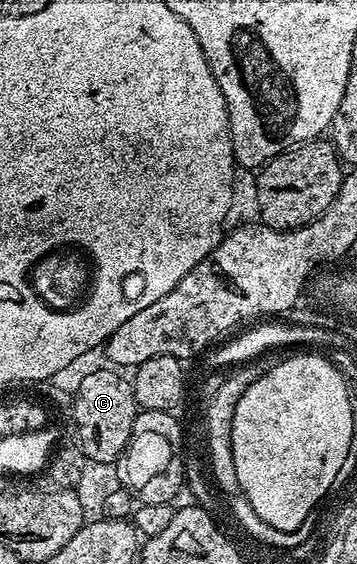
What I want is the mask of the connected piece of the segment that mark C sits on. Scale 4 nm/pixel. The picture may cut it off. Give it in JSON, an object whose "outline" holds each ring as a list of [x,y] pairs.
{"outline":[[[116,369],[108,371],[92,371],[80,384],[74,388],[74,398],[72,400],[71,422],[76,422],[74,434],[79,439],[81,449],[84,450],[86,459],[93,459],[98,462],[115,464],[120,458],[120,454],[126,449],[130,441],[130,433],[133,431],[133,422],[138,414],[138,406],[135,401],[131,382],[123,379],[121,372]]]}

